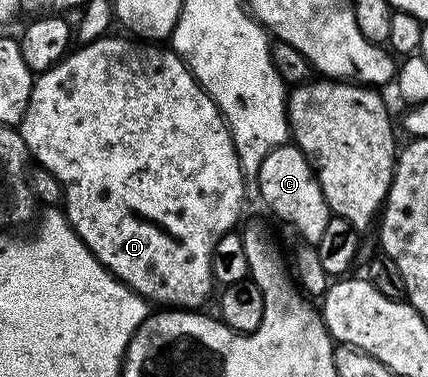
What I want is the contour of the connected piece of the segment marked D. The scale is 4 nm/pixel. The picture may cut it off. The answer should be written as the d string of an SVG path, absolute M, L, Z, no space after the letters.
M103 37L91 43L81 44L77 48L79 51L71 50L55 67L41 72L35 78L32 97L28 101L28 109L20 124L22 140L33 162L48 169L52 177L60 181L64 214L74 232L80 237L80 241L88 245L90 252L114 274L116 279L125 287L131 287L136 294L151 304L162 303L158 305L166 309L205 308L202 306L209 301L210 294L212 299L216 291L216 280L212 273L212 253L216 249L216 241L231 234L239 226L243 218L242 203L247 202L242 166L226 118L220 113L210 94L198 84L196 77L186 67L186 62L169 46L147 45L130 37L110 38Z

